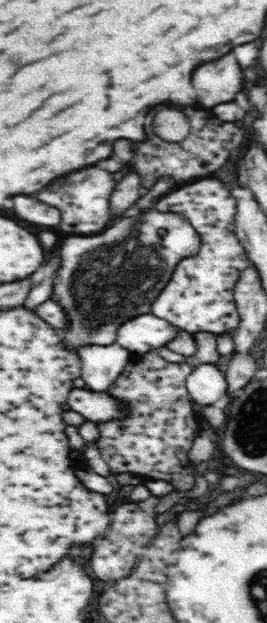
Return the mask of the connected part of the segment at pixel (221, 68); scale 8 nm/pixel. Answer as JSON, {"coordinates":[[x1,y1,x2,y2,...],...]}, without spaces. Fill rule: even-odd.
{"coordinates":[[234,54,222,56,220,60,208,60,208,64,200,64,196,68,196,76,192,76,196,94,204,106,216,106,220,102,228,102,242,88,242,72]]}

